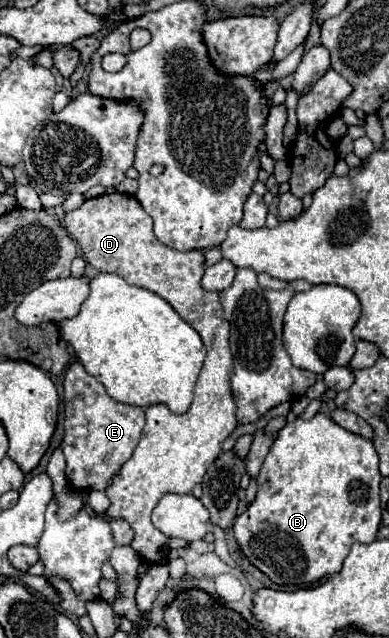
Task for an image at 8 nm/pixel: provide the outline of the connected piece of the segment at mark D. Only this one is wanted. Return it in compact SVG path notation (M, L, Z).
M107 193L87 199L79 209L65 215L69 235L81 245L83 257L103 273L115 273L129 285L149 289L163 297L203 339L207 357L195 385L195 399L187 413L173 415L165 405L151 405L145 409L147 423L143 427L139 445L133 457L121 465L105 489L111 505L103 513L105 519L125 519L135 537L129 543L145 563L165 563L171 551L169 537L165 537L153 523L151 513L165 493L185 495L201 483L207 467L219 457L221 443L237 427L235 401L231 397L229 373L233 369L229 349L229 323L223 317L219 293L201 289L203 253L175 251L163 245L153 233L153 221L143 211L141 203L129 193Z

